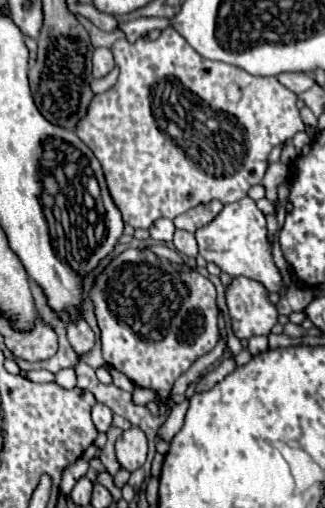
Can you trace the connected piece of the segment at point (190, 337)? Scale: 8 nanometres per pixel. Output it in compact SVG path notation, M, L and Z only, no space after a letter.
M125 249L121 255L111 259L91 287L91 301L101 329L103 359L117 371L125 373L135 385L155 389L161 397L169 397L169 389L175 379L185 373L195 359L209 353L219 341L219 309L215 303L213 283L185 263L171 263L151 251Z

